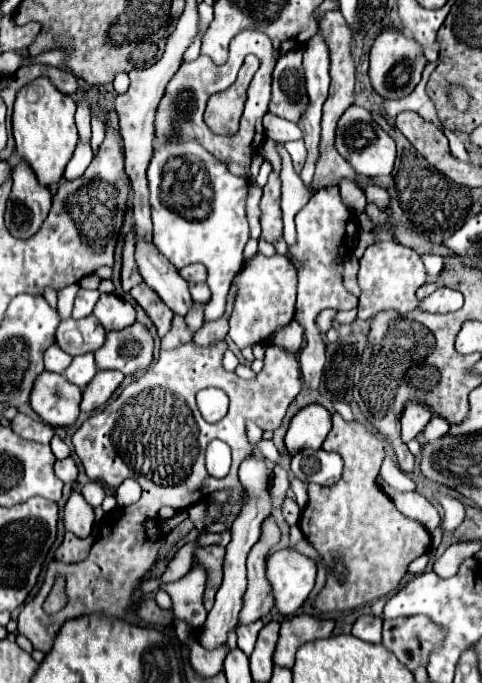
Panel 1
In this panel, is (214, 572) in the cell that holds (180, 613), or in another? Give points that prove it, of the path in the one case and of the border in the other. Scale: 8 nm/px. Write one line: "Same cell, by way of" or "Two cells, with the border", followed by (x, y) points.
Two cells, with the border (193, 567), (203, 566), (203, 569), (206, 569), (207, 582), (205, 592), (202, 594), (202, 600), (203, 605), (205, 606), (205, 609), (208, 612)

